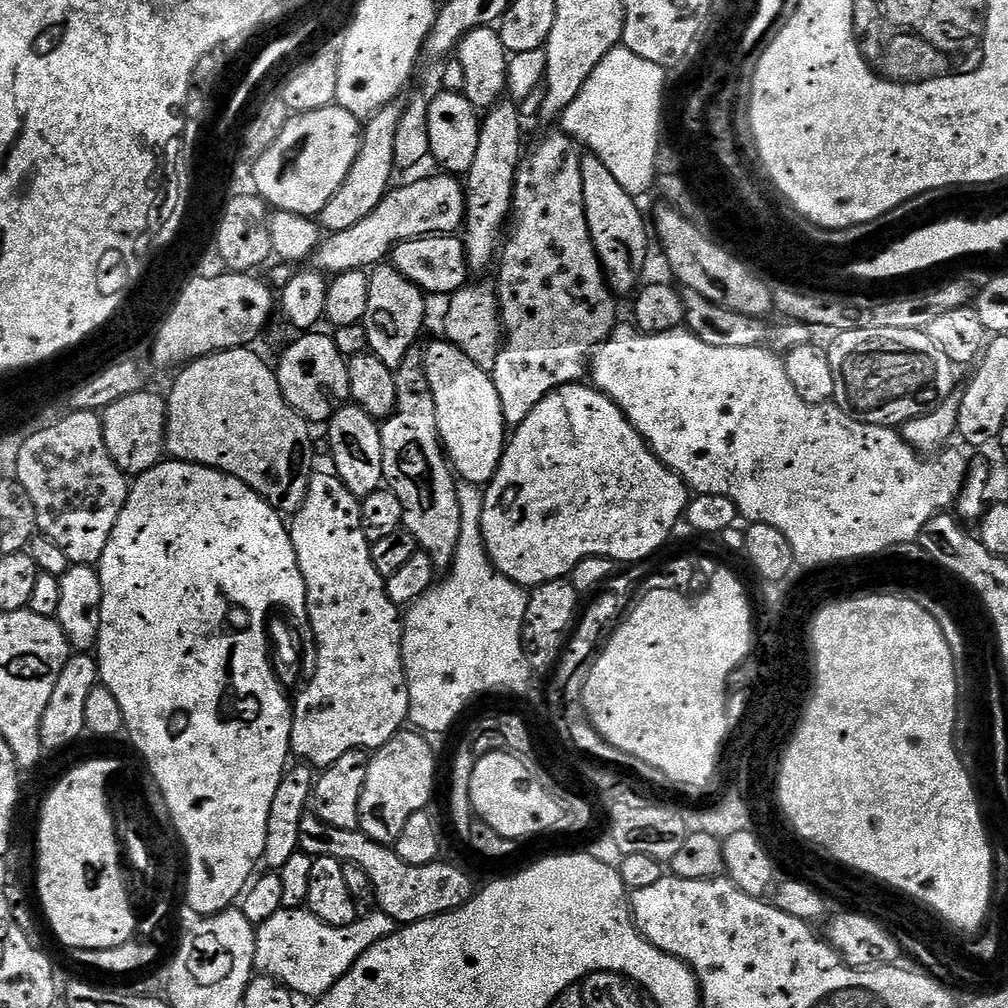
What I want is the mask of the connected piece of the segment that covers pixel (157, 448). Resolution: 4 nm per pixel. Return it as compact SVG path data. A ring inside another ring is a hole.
M151 390L135 392L103 409L102 419L106 450L110 450L110 458L129 477L141 476L161 463L166 452L164 434L168 431L168 409L163 395L155 396Z

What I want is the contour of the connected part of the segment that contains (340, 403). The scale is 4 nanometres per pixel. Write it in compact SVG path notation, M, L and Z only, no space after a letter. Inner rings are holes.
M312 330L307 334L297 336L300 337L281 354L280 365L275 365L276 380L280 384L286 402L298 416L304 417L309 425L316 426L316 424L320 424L320 426L324 426L332 419L332 415L337 410L345 407L351 401L352 391L350 390L348 360L339 352L338 346L335 345L331 335L323 336L320 330Z

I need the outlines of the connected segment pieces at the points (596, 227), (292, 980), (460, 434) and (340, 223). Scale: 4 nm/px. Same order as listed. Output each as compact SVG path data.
M584 154L580 157L582 166L582 194L584 195L584 205L586 206L586 222L590 226L590 238L594 242L594 250L600 259L600 265L604 268L604 277L608 279L608 287L613 293L637 291L641 283L640 271L644 268L644 259L648 256L648 236L650 240L650 228L644 225L644 216L640 213L637 197L630 195L610 174L610 170L594 155Z
M281 908L274 918L256 928L255 967L263 975L280 981L289 992L300 996L319 998L325 996L382 938L396 931L396 921L386 913L375 910L364 919L357 919L350 926L335 928L324 924L304 908Z
M439 338L428 349L423 349L424 373L430 382L430 394L434 394L434 406L438 410L438 430L440 442L448 458L448 463L455 475L463 483L486 486L494 478L498 466L502 462L502 454L506 447L506 425L502 414L502 401L498 398L498 390L494 390L494 382L489 369L474 366L458 346L448 339Z
M393 102L367 117L360 133L360 149L358 158L354 158L354 166L350 166L350 174L346 174L346 182L338 186L338 194L322 206L318 223L325 233L331 234L347 230L350 226L358 226L362 218L374 214L378 202L390 191L393 183L392 172L397 171L395 164L394 140L401 115L401 105Z

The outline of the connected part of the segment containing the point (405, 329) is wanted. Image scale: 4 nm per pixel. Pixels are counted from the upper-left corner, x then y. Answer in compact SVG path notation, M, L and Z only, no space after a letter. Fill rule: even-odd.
M391 262L377 264L368 272L368 289L370 298L366 298L366 314L362 321L368 339L368 351L382 358L388 368L395 370L406 354L417 347L416 339L424 328L425 293Z

